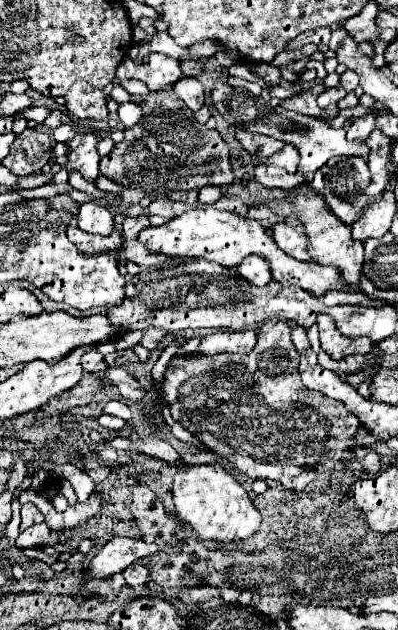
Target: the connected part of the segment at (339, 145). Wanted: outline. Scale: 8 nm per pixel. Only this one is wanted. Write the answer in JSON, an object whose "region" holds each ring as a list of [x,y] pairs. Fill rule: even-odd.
{"region":[[[218,81],[212,89],[212,101],[214,107],[220,111],[220,115],[234,127],[250,133],[262,133],[270,135],[274,139],[280,139],[284,143],[292,143],[298,153],[300,153],[300,165],[298,171],[304,175],[312,175],[318,167],[322,167],[330,157],[334,155],[354,155],[368,159],[370,147],[366,141],[346,141],[346,139],[336,139],[330,133],[330,123],[326,119],[316,119],[316,117],[306,117],[296,111],[286,111],[282,105],[272,107],[270,103],[264,103],[258,97],[252,97],[246,89],[230,87],[226,81]]]}

